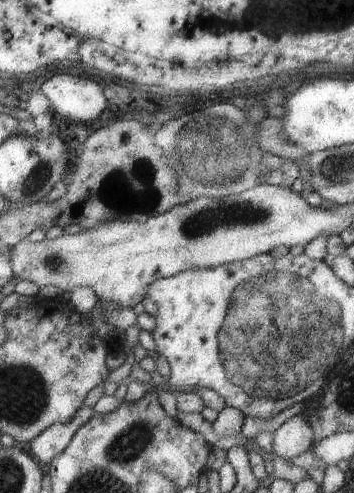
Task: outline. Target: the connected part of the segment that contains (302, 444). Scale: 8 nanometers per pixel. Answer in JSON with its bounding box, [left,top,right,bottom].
[272,413,313,461]

